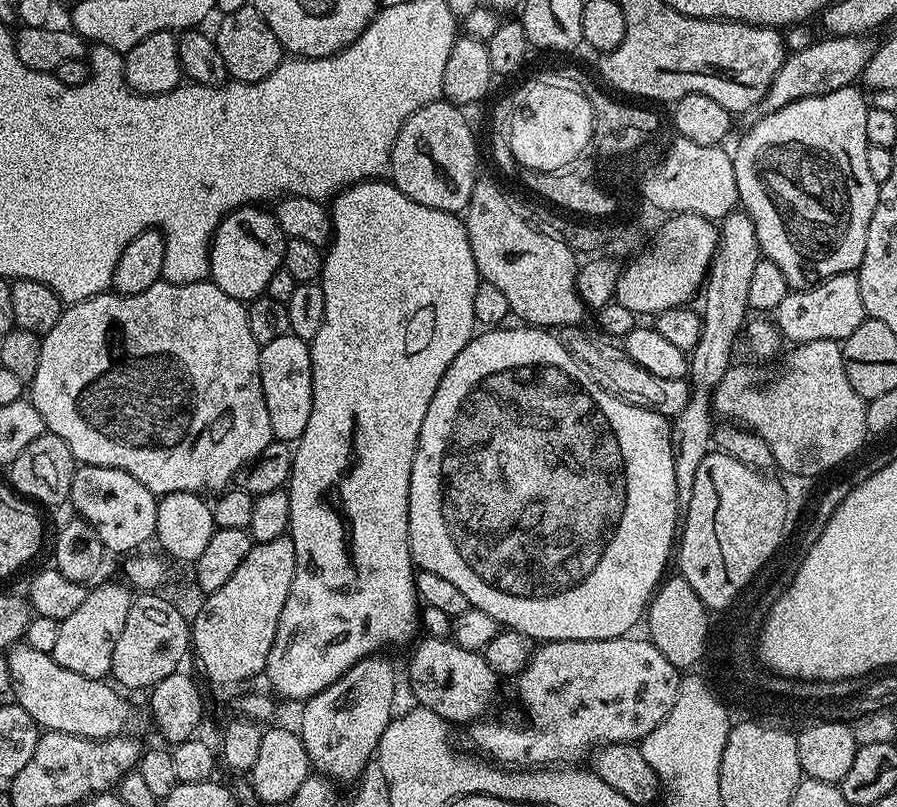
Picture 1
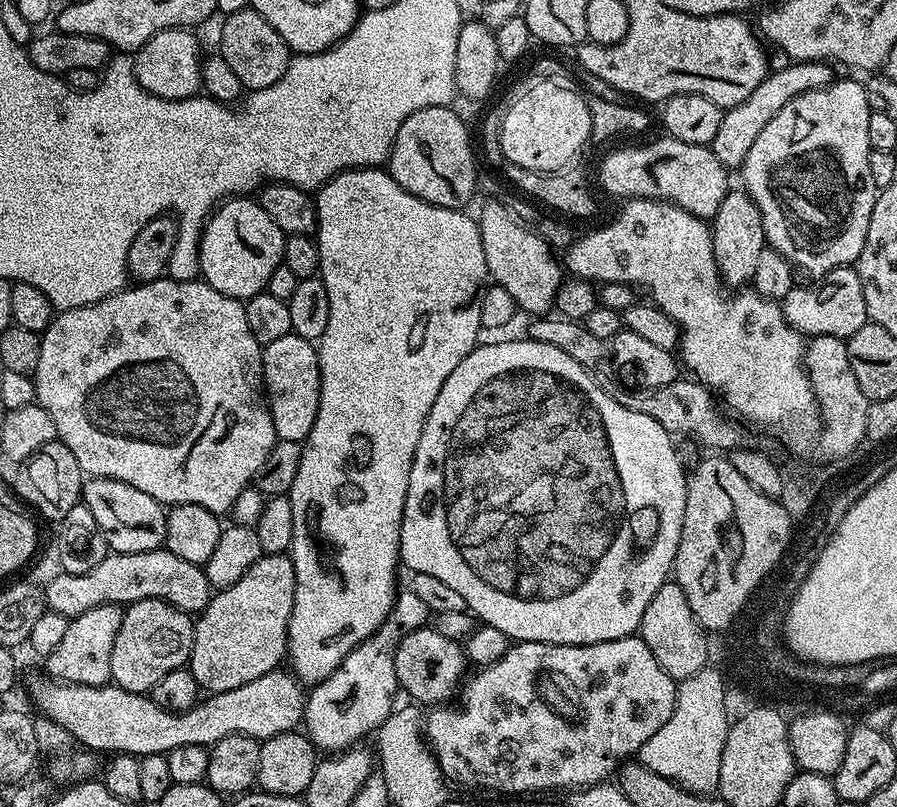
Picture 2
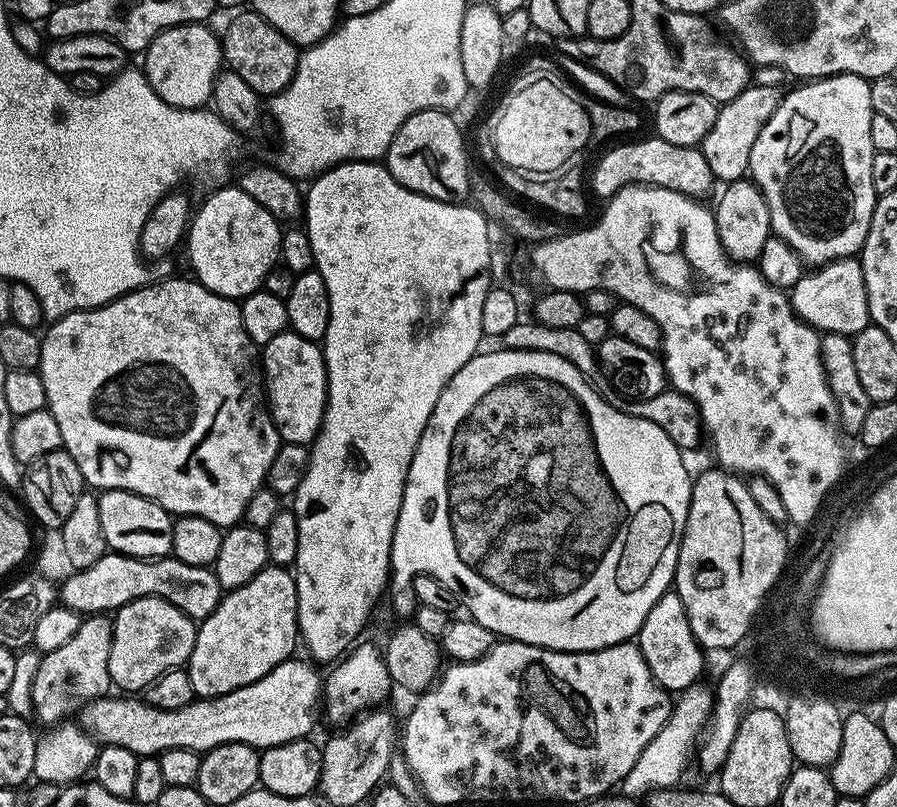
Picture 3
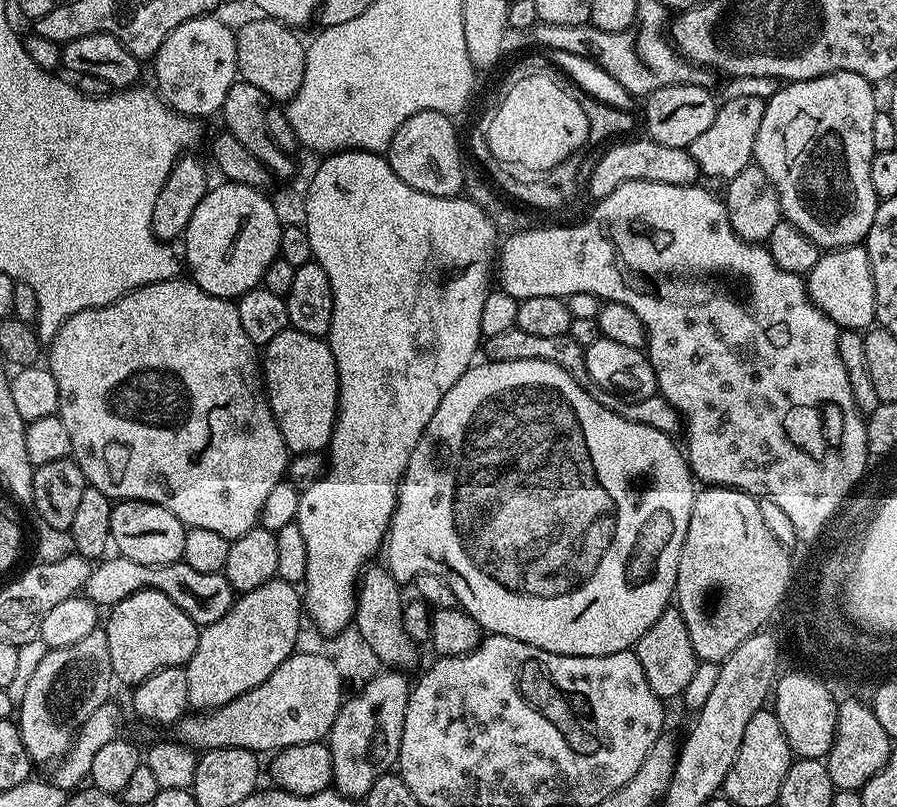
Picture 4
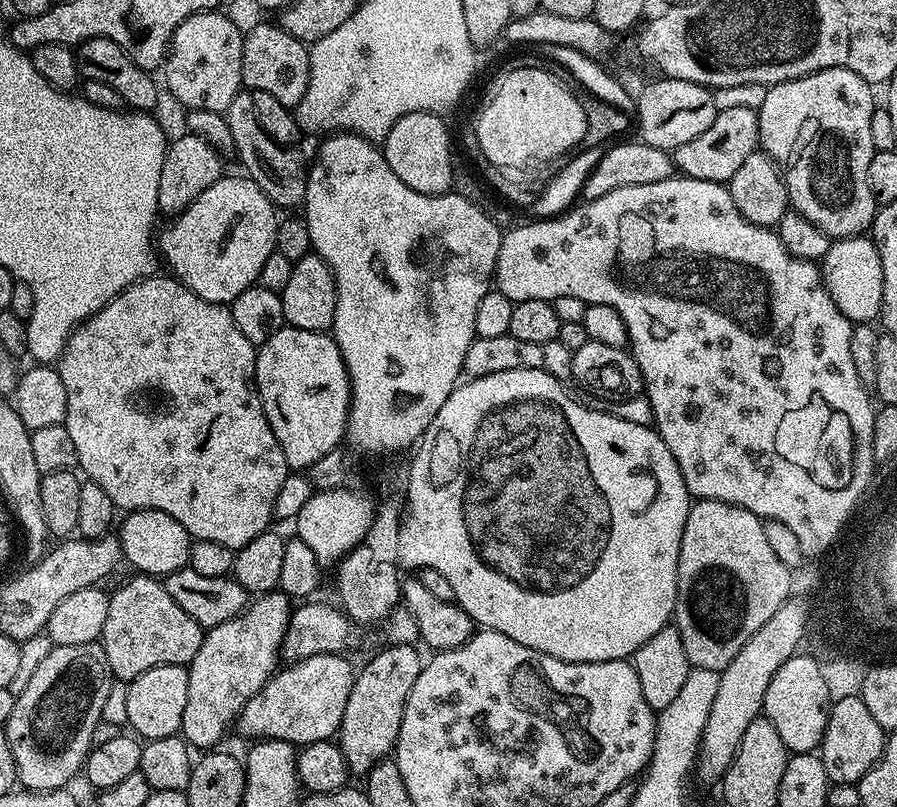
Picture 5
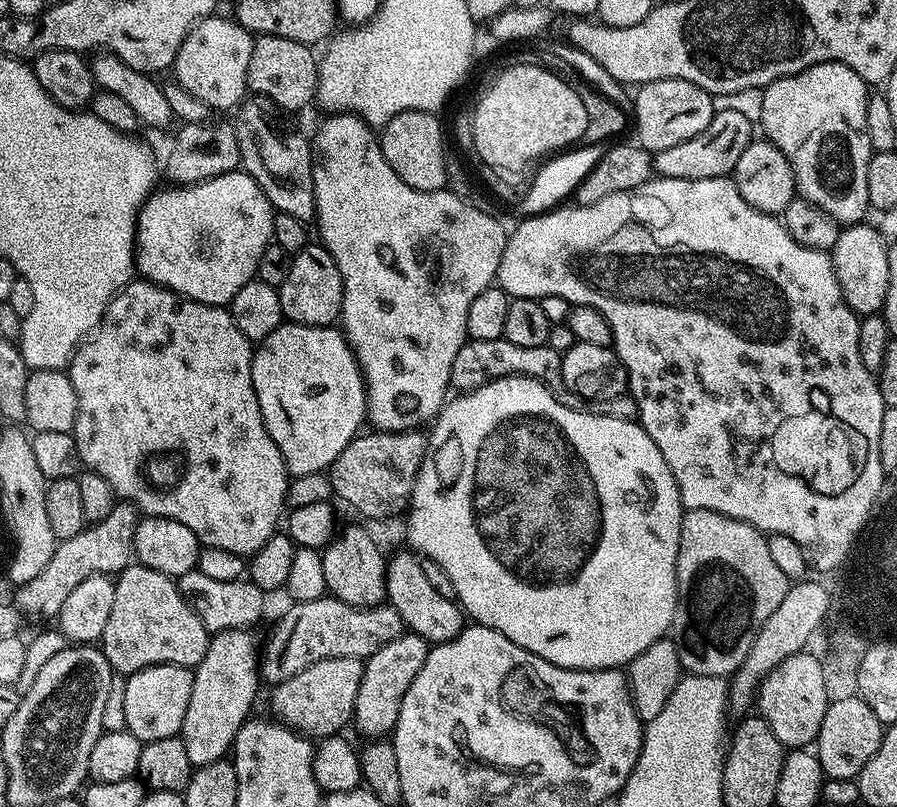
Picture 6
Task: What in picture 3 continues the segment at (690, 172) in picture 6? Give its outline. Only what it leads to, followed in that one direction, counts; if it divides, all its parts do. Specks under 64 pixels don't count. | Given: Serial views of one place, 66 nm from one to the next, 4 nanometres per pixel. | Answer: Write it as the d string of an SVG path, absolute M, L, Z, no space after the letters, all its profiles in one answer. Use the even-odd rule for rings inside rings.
M752 82L742 90L742 94L738 94L738 98L725 100L717 107L714 126L710 126L710 134L706 134L706 138L702 138L698 145L717 181L739 180L748 172L750 150L754 150L758 134L762 134L762 126L766 126L774 110L778 110L781 99L782 92L779 87L758 86Z

